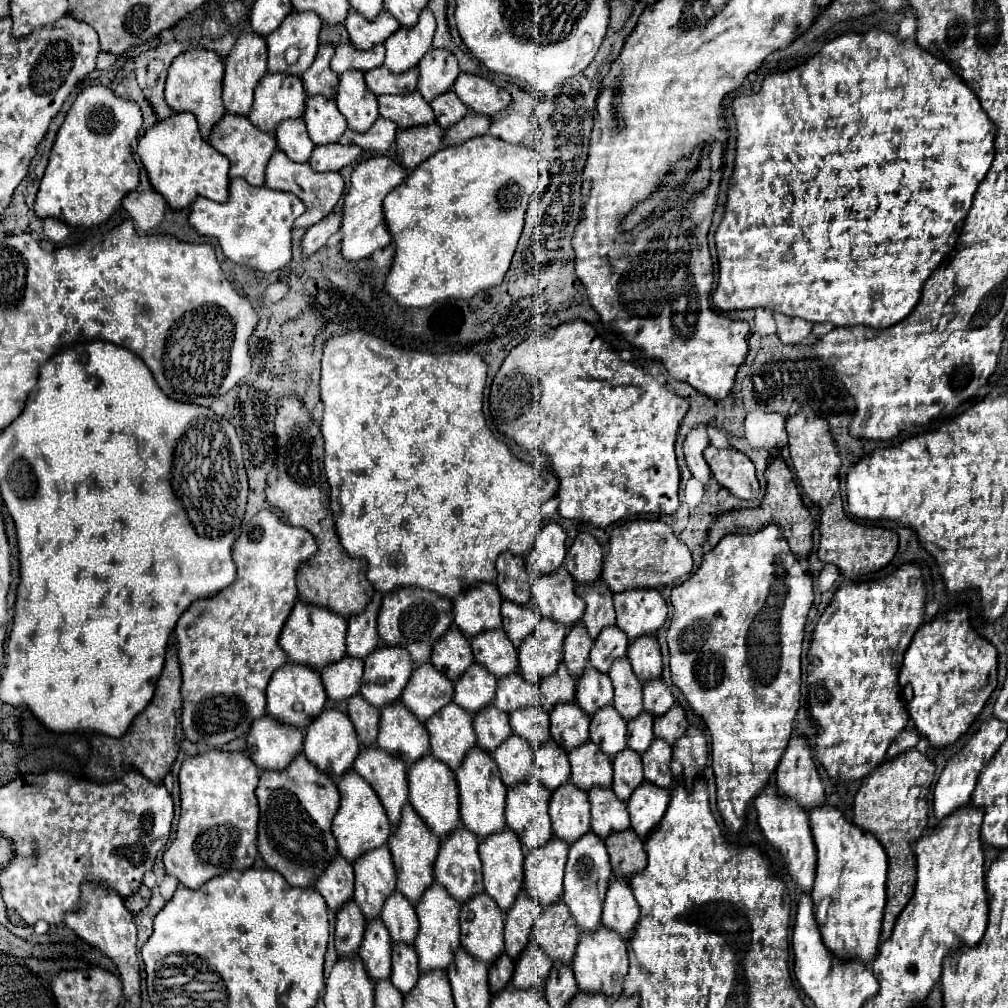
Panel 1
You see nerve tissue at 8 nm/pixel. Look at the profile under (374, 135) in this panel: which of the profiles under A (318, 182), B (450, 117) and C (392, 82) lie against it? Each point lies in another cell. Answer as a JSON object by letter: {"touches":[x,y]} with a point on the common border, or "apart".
{"A":"apart","B":"apart","C":"apart"}

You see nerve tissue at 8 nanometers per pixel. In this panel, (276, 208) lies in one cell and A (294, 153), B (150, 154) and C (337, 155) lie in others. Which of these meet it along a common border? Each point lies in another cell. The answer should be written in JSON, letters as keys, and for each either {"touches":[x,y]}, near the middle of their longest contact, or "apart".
{"A":"apart","B":{"touches":[212,199]},"C":"apart"}

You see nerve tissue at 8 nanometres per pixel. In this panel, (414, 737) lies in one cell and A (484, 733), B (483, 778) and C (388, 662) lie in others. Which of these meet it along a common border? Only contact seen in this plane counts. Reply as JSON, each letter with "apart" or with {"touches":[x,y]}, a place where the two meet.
{"A":"apart","B":"apart","C":{"touches":[389,704]}}

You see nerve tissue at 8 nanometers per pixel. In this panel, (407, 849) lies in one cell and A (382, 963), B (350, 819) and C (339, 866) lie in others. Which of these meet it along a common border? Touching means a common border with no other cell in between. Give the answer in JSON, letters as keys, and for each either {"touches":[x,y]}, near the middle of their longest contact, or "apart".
{"A":"apart","B":{"touches":[389,834]},"C":"apart"}

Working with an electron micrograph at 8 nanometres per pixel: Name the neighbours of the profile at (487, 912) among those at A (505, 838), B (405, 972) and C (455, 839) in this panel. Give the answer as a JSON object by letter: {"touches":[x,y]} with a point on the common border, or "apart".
{"A":{"touches":[493,900]},"B":"apart","C":{"touches":[472,897]}}

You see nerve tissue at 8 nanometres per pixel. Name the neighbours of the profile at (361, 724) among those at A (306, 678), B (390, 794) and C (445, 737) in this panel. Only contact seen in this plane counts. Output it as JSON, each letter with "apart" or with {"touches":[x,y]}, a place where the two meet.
{"A":"apart","B":{"touches":[369,747]},"C":"apart"}

